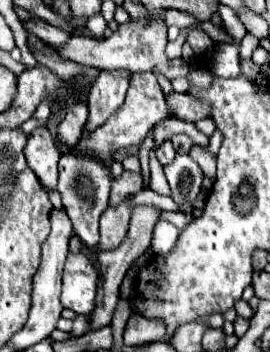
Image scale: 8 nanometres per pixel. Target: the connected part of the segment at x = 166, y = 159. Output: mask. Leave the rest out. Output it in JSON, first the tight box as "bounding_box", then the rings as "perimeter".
{"bounding_box":[157,141,177,165],"perimeter":[[[165,141],[165,143],[157,149],[157,159],[161,161],[162,165],[169,165],[169,163],[175,159],[175,155],[177,155],[177,151],[173,149],[171,141]]]}

